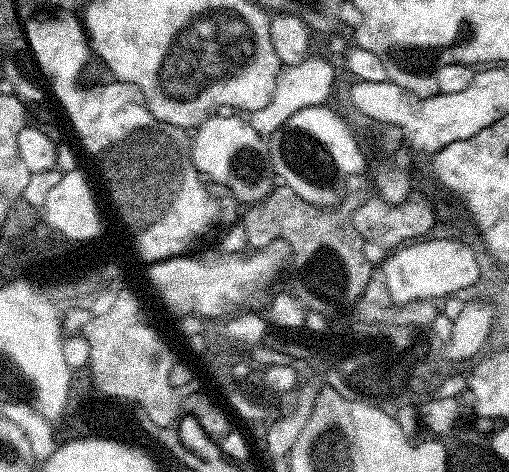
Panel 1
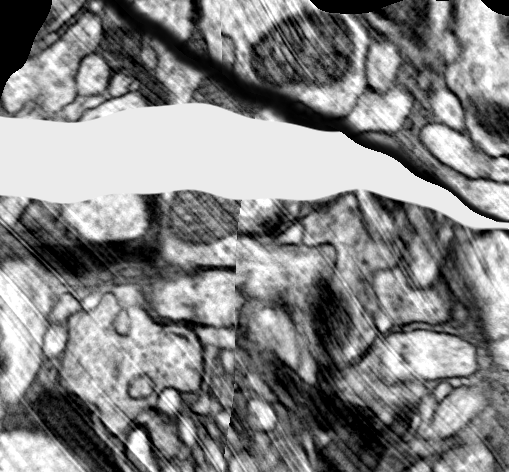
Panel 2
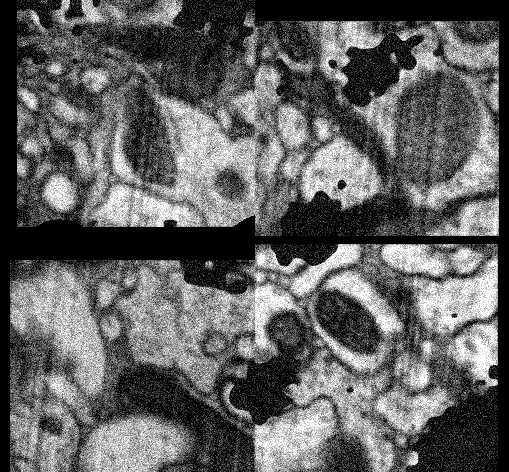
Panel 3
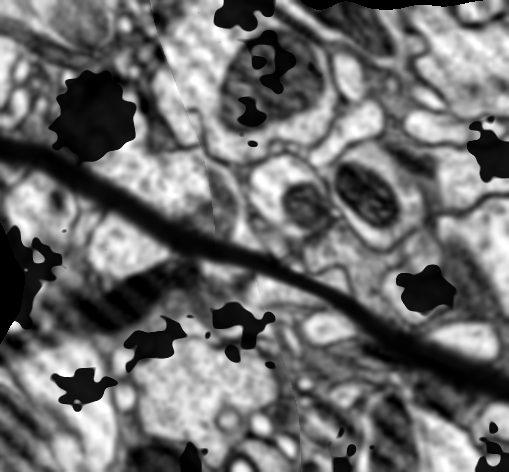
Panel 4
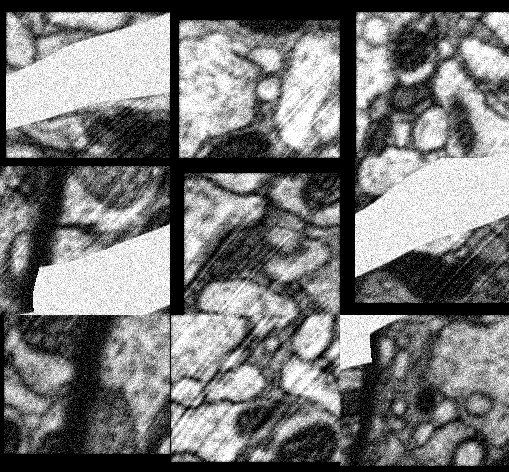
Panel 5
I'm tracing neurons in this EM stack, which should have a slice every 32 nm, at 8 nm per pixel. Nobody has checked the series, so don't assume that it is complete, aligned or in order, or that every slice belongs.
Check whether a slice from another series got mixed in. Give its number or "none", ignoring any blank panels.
none

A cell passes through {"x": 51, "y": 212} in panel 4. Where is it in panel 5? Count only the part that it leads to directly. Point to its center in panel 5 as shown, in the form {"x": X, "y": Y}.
{"x": 482, "y": 139}

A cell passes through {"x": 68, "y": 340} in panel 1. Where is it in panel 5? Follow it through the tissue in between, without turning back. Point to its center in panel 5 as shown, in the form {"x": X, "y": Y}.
{"x": 268, "y": 90}

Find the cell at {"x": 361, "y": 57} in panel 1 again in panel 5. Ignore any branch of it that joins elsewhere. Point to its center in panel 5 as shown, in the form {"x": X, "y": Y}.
{"x": 237, "y": 355}

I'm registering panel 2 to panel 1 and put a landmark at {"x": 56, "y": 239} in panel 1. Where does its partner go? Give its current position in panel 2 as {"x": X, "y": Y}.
{"x": 71, "y": 232}

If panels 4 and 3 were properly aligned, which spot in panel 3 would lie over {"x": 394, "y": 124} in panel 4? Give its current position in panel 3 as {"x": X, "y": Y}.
{"x": 371, "y": 254}

